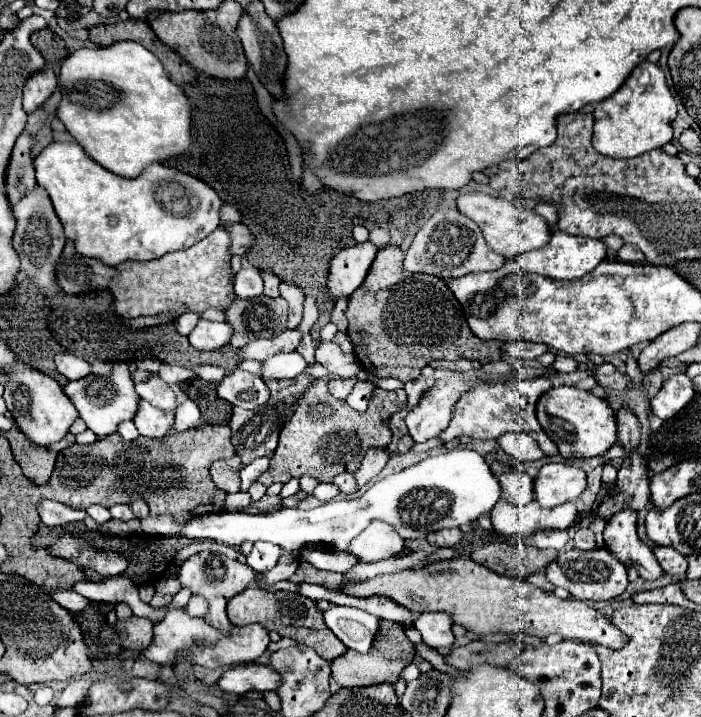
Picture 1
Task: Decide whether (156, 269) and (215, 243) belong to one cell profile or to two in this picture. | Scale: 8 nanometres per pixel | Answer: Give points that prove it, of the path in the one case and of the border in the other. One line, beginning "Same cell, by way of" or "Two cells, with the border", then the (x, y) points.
Same cell, by way of (194, 274)

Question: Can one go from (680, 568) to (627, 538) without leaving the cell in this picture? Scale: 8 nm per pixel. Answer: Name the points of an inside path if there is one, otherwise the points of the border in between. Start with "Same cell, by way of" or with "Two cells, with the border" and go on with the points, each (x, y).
Two cells, with the border (653, 549), (657, 561), (660, 563), (661, 569), (664, 570), (665, 573)

